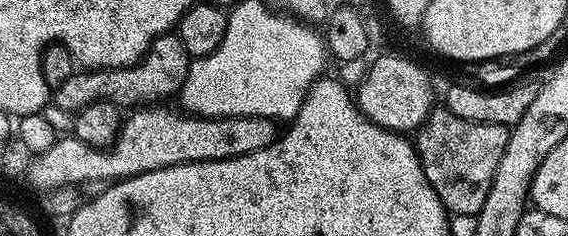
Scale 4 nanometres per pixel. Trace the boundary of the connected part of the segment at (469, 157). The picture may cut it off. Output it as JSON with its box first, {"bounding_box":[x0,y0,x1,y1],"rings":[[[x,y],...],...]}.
{"bounding_box":[417,107,509,217],"rings":[[[435,107],[428,115],[427,122],[418,130],[417,136],[419,136],[419,141],[417,140],[419,162],[425,171],[425,179],[429,179],[433,191],[437,191],[448,214],[460,213],[474,217],[481,211],[481,207],[485,207],[485,195],[489,195],[493,175],[497,175],[497,163],[501,163],[501,155],[505,155],[509,136],[508,126],[461,119],[446,107]]]}

